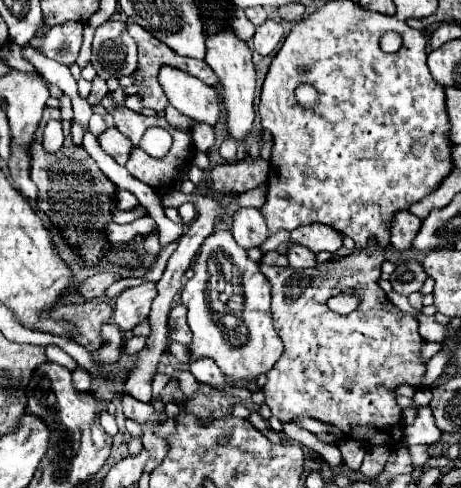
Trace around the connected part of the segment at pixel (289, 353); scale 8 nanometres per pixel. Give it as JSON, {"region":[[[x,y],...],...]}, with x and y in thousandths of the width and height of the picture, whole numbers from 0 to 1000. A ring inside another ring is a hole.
{"region":[[[800,492],[796,508],[774,520],[714,533],[683,549],[631,553],[631,545],[601,549],[562,541],[566,557],[592,586],[588,639],[597,672],[618,705],[610,738],[601,738],[601,746],[579,762],[579,783],[570,791],[575,828],[610,865],[631,865],[640,852],[675,852],[731,873],[748,893],[783,902],[792,914],[852,914],[870,902],[870,836],[857,824],[852,795],[874,783],[892,791],[913,787],[922,762],[922,746],[909,734],[918,693],[909,689],[909,660],[852,627],[822,586],[826,541],[835,537],[831,516],[835,512],[813,492]],[[757,594],[770,594],[783,607],[779,631],[757,648],[718,639],[709,631],[709,611]]]}

